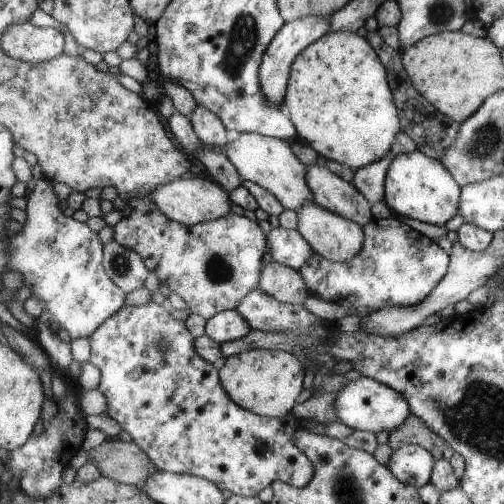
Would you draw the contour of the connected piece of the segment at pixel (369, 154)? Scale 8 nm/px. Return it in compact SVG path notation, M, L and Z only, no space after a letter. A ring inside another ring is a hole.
M349 31L327 33L308 46L293 63L284 107L297 127L301 139L327 160L359 170L385 158L402 131L400 110L388 81L388 70L375 45Z

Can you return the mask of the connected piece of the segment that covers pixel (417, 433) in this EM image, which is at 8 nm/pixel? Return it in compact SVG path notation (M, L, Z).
M412 414L400 429L389 434L388 445L393 452L405 445L419 445L427 450L433 450L435 446L444 450L450 446L441 435L431 430L427 423L415 414Z

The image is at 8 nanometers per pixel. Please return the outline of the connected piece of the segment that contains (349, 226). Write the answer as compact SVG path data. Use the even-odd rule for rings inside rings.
M305 203L298 211L298 229L309 241L314 250L336 263L347 262L355 258L364 247L366 234L364 227L352 220L343 218L340 214L327 210L317 203Z

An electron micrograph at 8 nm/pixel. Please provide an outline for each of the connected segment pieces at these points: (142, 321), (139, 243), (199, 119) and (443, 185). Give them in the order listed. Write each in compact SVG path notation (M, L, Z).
M148 302L143 306L125 305L115 314L112 314L107 321L101 325L95 333L89 337L89 345L91 346L90 361L96 364L102 372L102 383L98 389L107 397L108 407L106 413L121 424L133 440L152 458L152 461L162 471L171 471L179 474L188 474L201 477L214 482L221 490L230 490L235 495L244 497L257 497L257 494L272 485L274 482L283 481L291 486L301 487L307 486L312 481L315 474L315 465L313 461L295 444L296 432L302 428L303 422L297 418L293 412L287 417L277 418L268 417L267 415L258 415L252 413L245 407L239 406L230 396L228 390L224 387L220 375L220 369L215 363L205 360L196 351L196 337L187 330L185 321L175 320L171 316L171 308L167 302L163 304L155 304Z
M140 196L127 201L121 210L122 219L113 227L113 240L138 252L147 268L165 282L172 292L178 294L194 314L209 320L224 310L235 309L240 302L258 288L265 270L265 252L269 251L268 236L255 220L249 220L238 211L227 216L189 226L170 219L154 204L149 196Z
M198 105L190 119L199 138L209 146L223 148L232 139L233 134L229 132L222 118L212 110Z
M419 149L409 154L396 155L386 178L385 203L392 215L401 215L421 222L447 224L460 214L462 186L452 172L440 161Z

